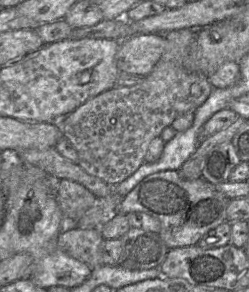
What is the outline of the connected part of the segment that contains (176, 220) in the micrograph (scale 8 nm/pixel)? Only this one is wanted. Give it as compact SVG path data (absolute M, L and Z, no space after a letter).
M165 170L145 177L126 196L119 205L119 212L144 212L160 222L158 235L167 246L194 246L203 235L227 221L227 206L230 199L203 178L184 179L179 170Z

